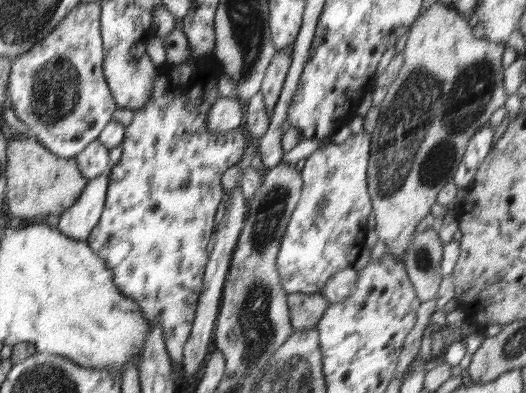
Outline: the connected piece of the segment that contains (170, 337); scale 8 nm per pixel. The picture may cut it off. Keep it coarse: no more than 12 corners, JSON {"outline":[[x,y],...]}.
{"outline":[[168,63],[86,240],[183,363],[243,129]]}

